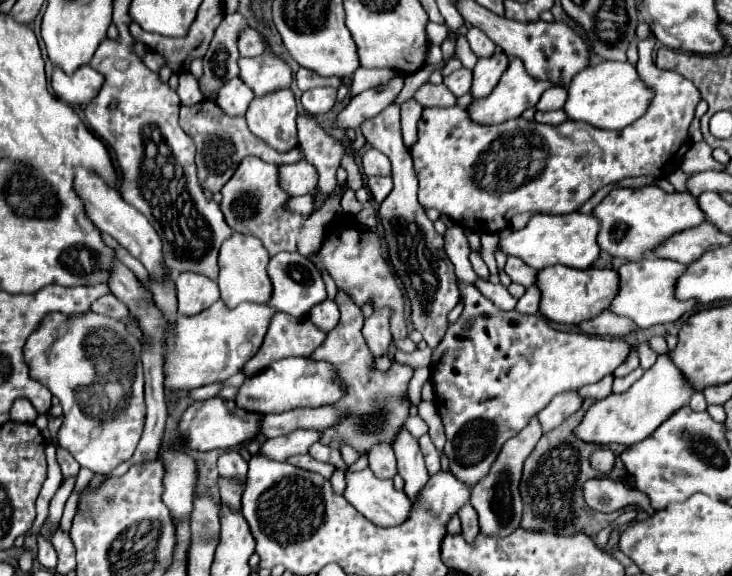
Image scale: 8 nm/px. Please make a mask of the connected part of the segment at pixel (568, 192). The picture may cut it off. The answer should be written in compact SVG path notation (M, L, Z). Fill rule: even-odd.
M654 35L638 41L638 75L648 81L654 89L654 99L648 111L628 125L628 129L620 129L620 133L604 133L604 129L592 129L592 125L574 125L578 121L566 121L562 125L544 125L536 121L528 121L524 117L506 121L504 125L476 125L470 121L466 109L462 107L426 107L418 121L418 141L410 147L410 155L414 159L414 171L420 181L418 201L424 209L436 209L442 215L448 215L462 229L470 229L478 235L482 233L500 233L506 229L514 215L518 213L546 213L546 215L564 215L578 211L598 189L616 183L626 177L652 175L656 179L666 179L670 173L680 169L686 151L690 149L688 125L694 119L694 109L700 101L698 89L674 71L662 71L652 61Z

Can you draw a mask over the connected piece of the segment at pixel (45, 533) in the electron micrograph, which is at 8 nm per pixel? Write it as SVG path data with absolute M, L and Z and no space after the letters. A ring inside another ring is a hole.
M72 476L64 480L49 503L48 515L40 531L41 535L49 541L54 527L62 517L65 503L74 488L75 479L76 477Z

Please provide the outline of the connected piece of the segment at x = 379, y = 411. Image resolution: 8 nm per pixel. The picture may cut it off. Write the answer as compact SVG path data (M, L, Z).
M338 289L334 301L340 309L340 323L328 333L326 341L310 355L310 359L328 361L334 367L334 371L338 373L338 381L344 389L344 395L340 397L340 401L332 403L332 407L348 409L352 417L348 417L348 421L340 421L336 429L322 429L324 437L320 437L320 443L332 445L334 449L340 449L342 445L352 445L358 453L368 453L372 445L390 445L396 439L396 433L404 427L410 409L408 381L412 377L412 367L392 363L388 371L378 371L374 367L372 351L368 351L368 345L362 337L362 309L342 289Z

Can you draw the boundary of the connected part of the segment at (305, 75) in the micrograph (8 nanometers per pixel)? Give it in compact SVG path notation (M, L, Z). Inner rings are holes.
M300 67L298 73L296 73L296 81L298 81L298 87L302 91L308 91L312 87L324 87L324 85L332 85L332 87L338 87L340 85L340 79L338 77L320 77L318 73L306 69L306 67Z

